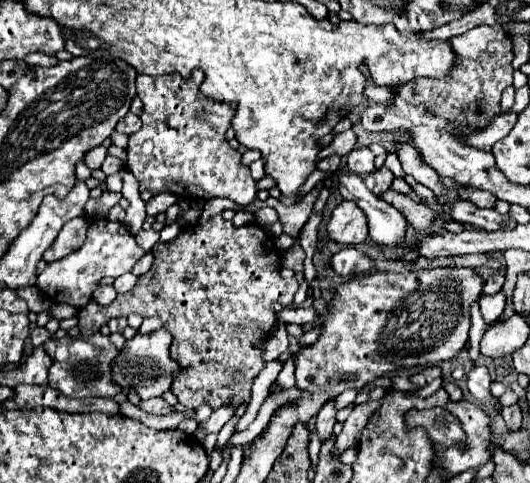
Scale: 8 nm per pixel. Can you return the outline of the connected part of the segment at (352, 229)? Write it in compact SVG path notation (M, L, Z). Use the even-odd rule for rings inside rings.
M342 201L328 221L328 237L338 243L364 243L368 237L368 225L364 213L356 203Z

